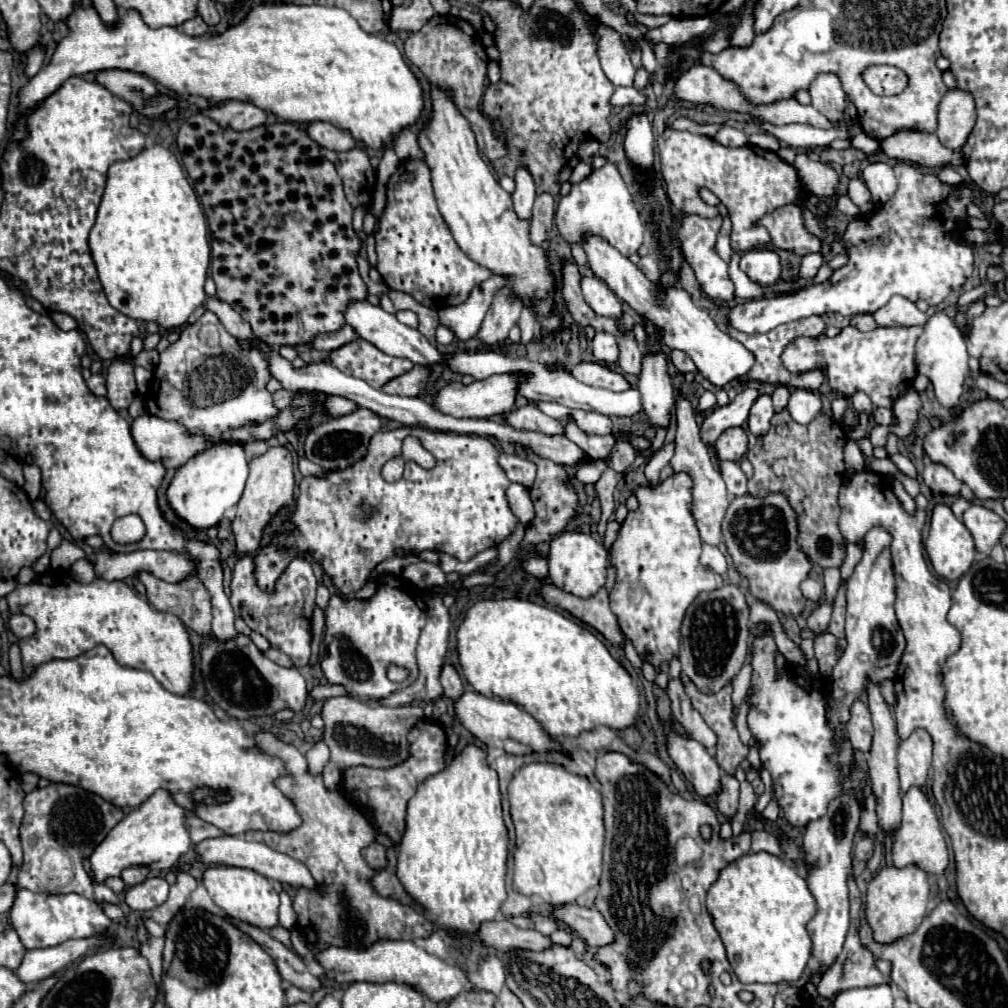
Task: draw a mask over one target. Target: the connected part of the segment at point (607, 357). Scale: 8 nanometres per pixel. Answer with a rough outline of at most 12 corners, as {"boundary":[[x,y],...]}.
{"boundary":[[597,332],[591,340],[599,362],[615,364],[619,348],[615,336]]}

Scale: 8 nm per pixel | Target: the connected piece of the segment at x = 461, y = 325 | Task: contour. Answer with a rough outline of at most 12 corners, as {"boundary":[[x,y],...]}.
{"boundary":[[493,274],[439,322],[469,340],[479,331],[493,296],[509,284]]}

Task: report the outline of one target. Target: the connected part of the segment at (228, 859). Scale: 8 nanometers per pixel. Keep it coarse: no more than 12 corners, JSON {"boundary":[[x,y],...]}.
{"boundary":[[219,836],[195,846],[207,864],[255,870],[313,890],[309,868],[267,844]]}

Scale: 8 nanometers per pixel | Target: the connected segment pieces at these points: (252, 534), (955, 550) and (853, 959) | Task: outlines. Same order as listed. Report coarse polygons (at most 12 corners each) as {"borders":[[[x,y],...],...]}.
{"borders":[[[283,446],[249,462],[237,504],[237,550],[259,550],[265,526],[293,502]],[[947,504],[931,512],[925,550],[939,576],[959,580],[975,560],[971,532]],[[849,874],[851,928],[819,996],[833,1000],[849,988],[889,984],[859,942],[863,902]]]}

